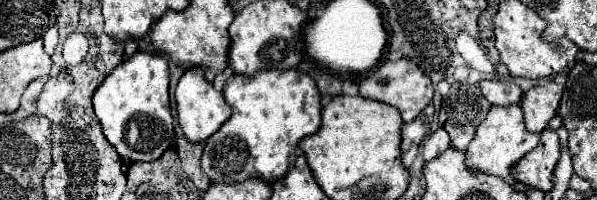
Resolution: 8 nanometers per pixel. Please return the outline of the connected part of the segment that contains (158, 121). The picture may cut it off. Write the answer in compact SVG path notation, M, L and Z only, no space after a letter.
M137 51L131 59L119 63L93 93L93 107L107 141L125 161L155 161L175 145L169 107L169 71L161 55Z

